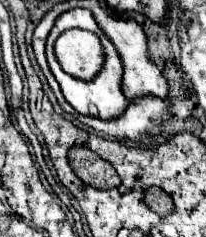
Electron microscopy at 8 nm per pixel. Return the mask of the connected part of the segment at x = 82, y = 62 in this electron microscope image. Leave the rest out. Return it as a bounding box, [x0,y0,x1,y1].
[55,29,103,81]

